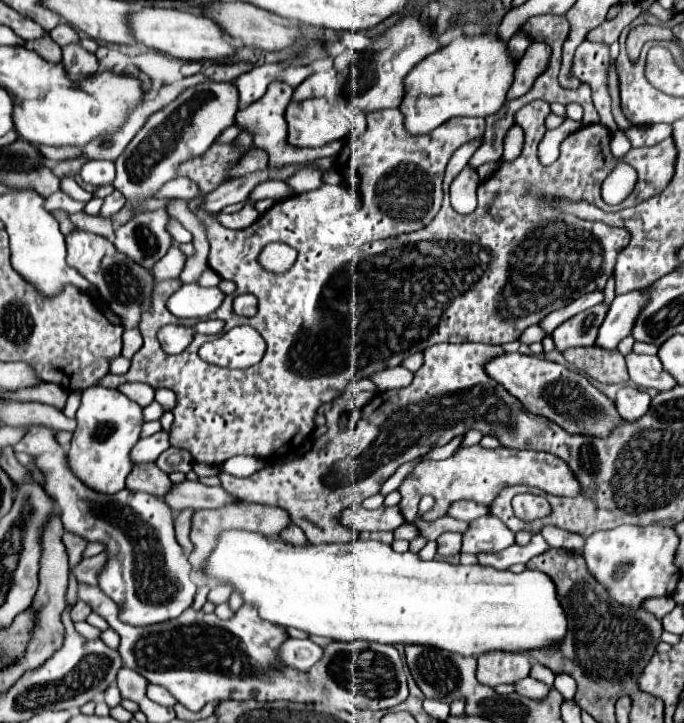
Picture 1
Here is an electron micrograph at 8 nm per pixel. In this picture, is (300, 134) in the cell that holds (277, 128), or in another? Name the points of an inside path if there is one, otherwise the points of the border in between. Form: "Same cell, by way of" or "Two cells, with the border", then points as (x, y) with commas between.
Two cells, with the border (292, 100), (285, 113), (285, 119), (289, 128), (287, 135), (287, 143), (289, 145), (300, 148), (320, 148), (333, 141), (343, 140)

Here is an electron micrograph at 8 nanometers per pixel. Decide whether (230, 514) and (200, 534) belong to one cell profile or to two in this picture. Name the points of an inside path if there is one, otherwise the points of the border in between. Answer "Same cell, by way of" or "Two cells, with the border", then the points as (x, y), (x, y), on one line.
Same cell, by way of (216, 526)

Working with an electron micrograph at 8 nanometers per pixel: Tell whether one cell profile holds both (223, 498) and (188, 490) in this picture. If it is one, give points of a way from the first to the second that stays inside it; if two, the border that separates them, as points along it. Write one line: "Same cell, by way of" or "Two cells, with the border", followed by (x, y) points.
Same cell, by way of (206, 492)

